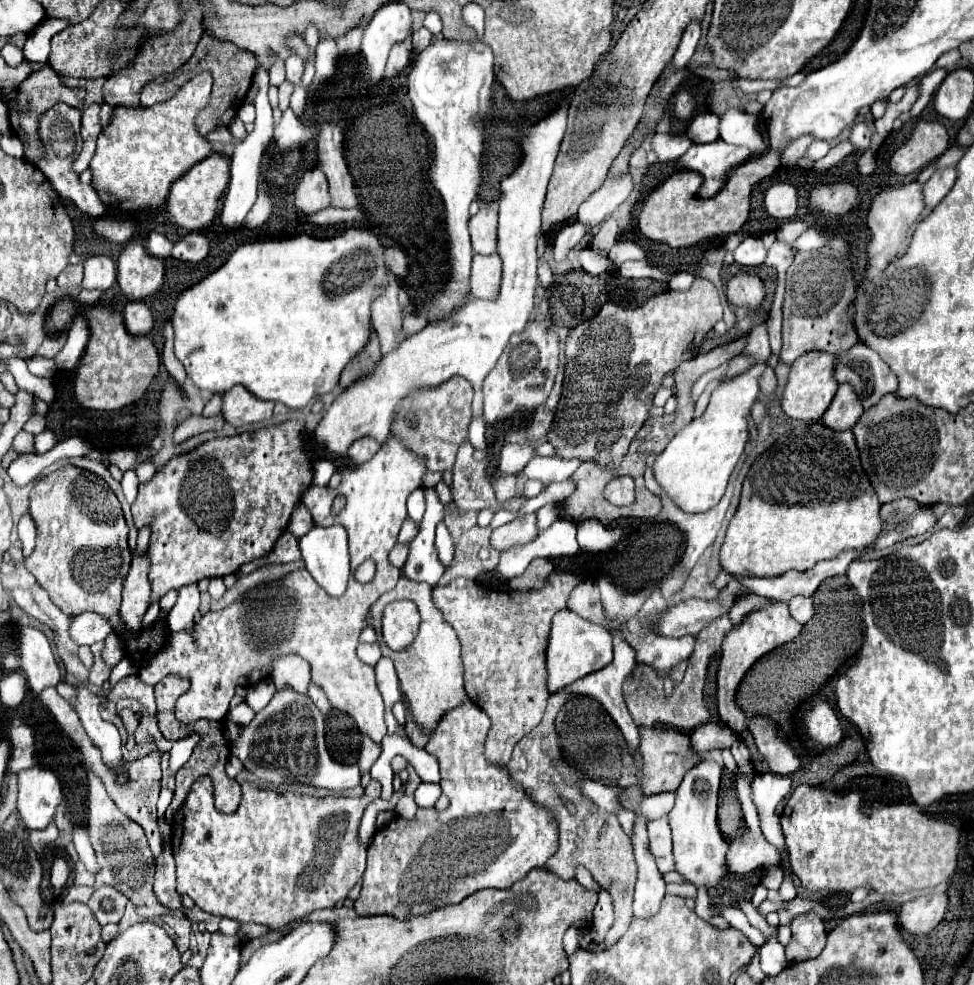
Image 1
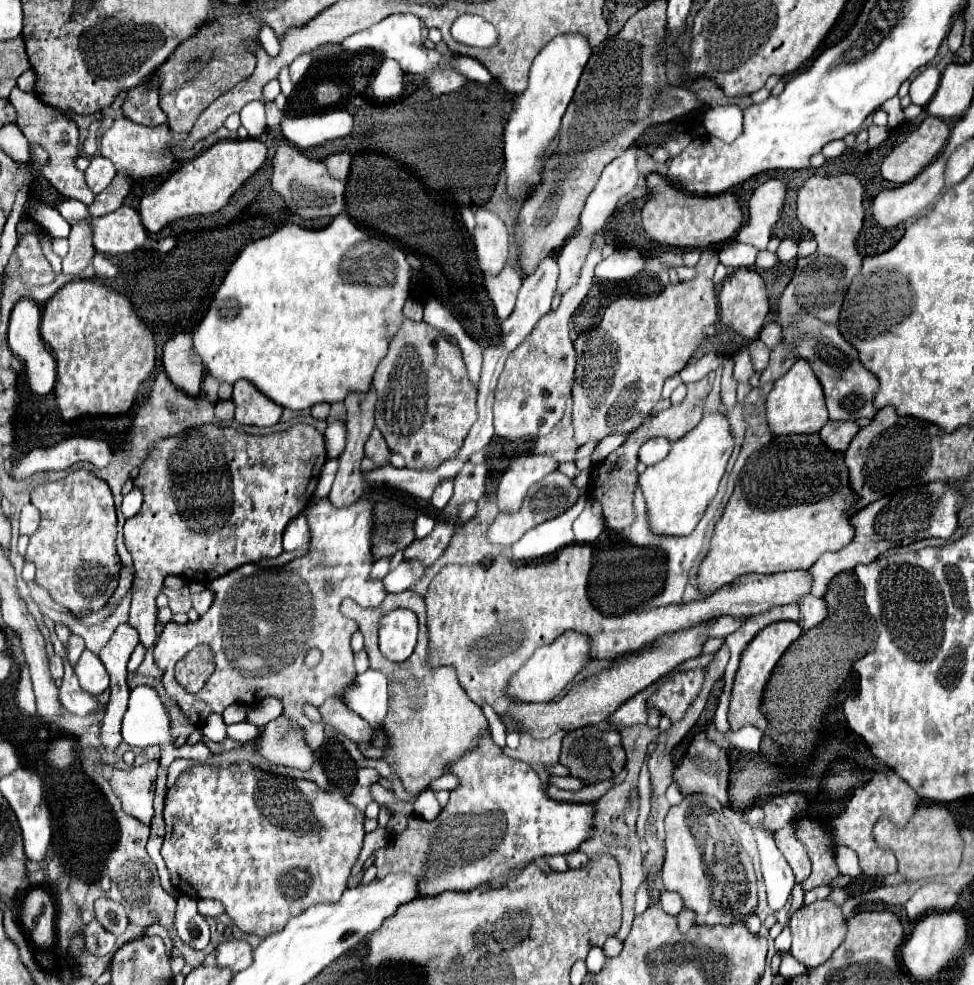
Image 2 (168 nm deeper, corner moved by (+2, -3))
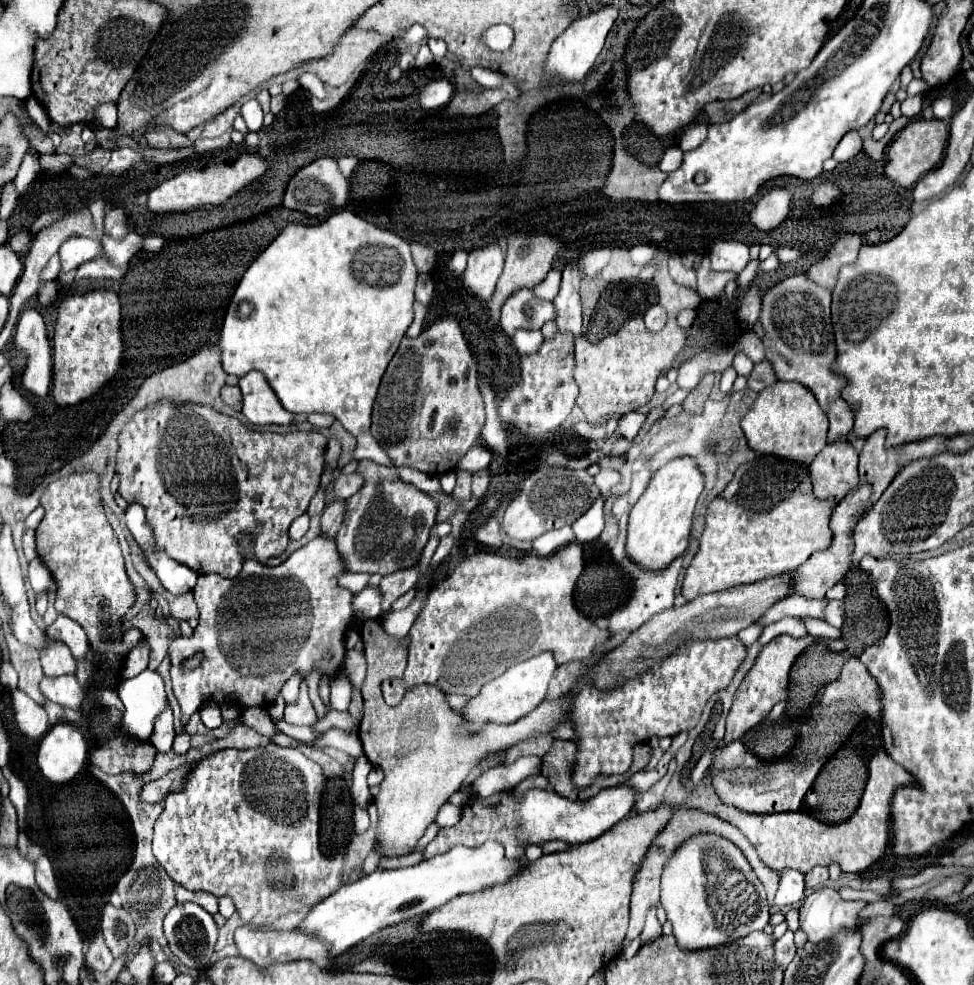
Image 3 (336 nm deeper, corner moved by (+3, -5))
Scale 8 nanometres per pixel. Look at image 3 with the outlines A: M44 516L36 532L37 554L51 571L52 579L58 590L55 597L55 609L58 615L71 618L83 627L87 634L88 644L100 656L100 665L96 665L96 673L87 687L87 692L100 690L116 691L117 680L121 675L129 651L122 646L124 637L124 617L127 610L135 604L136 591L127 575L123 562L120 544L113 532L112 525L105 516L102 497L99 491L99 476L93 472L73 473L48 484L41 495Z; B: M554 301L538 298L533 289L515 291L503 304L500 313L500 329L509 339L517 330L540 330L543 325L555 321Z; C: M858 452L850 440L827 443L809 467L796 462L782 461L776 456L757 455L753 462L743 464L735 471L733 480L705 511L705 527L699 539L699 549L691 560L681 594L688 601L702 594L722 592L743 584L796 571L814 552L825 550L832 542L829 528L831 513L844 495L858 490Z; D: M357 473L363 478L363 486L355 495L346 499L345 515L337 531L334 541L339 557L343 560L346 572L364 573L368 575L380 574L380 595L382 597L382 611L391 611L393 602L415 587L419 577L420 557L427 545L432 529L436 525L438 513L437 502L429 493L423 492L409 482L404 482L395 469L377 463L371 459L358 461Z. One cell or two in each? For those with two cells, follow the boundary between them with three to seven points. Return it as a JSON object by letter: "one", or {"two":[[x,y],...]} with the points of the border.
{"A":"one","B":"one","C":{"two":[[808,467],[813,494],[818,499],[830,500],[835,505]]},"D":{"two":[[418,564],[400,569],[382,576]]}}

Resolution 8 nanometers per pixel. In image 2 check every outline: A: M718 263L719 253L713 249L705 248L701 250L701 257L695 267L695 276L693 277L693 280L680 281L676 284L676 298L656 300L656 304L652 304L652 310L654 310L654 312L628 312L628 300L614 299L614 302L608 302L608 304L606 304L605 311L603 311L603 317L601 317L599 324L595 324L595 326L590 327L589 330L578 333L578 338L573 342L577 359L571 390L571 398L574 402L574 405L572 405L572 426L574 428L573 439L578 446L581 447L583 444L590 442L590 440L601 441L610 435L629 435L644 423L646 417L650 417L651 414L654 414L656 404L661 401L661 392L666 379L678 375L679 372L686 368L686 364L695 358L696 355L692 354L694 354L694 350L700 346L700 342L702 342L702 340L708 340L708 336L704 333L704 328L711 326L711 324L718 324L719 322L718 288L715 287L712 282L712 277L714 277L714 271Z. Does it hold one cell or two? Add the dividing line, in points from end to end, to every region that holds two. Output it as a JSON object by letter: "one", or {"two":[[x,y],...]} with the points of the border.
{"A":"one"}

